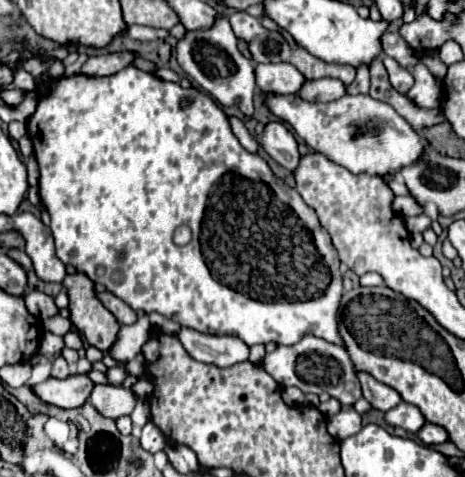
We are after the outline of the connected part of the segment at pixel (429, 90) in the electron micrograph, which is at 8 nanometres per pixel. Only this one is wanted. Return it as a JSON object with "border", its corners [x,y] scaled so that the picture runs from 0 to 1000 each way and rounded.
{"border":[[[899,126],[899,134],[886,143],[886,159],[890,180],[882,184],[877,201],[908,226],[946,226],[946,189],[938,180],[938,164],[908,126]]]}

